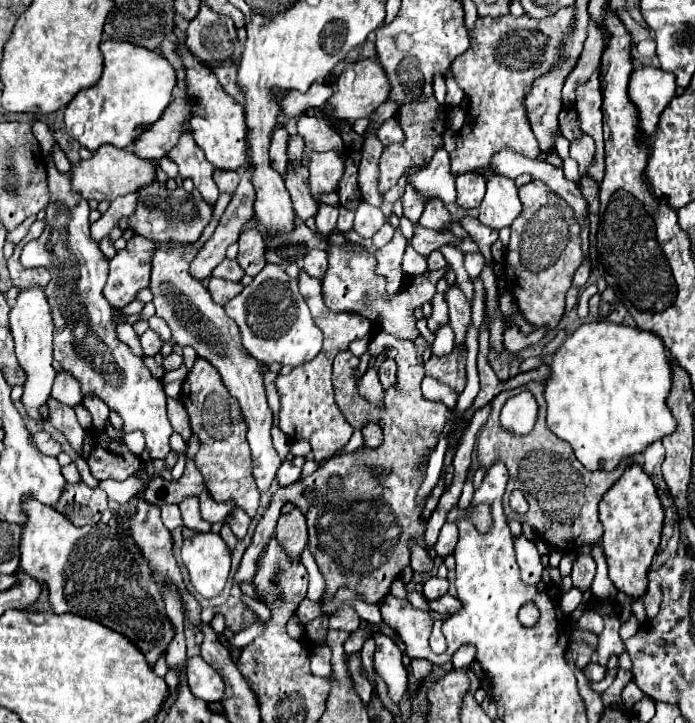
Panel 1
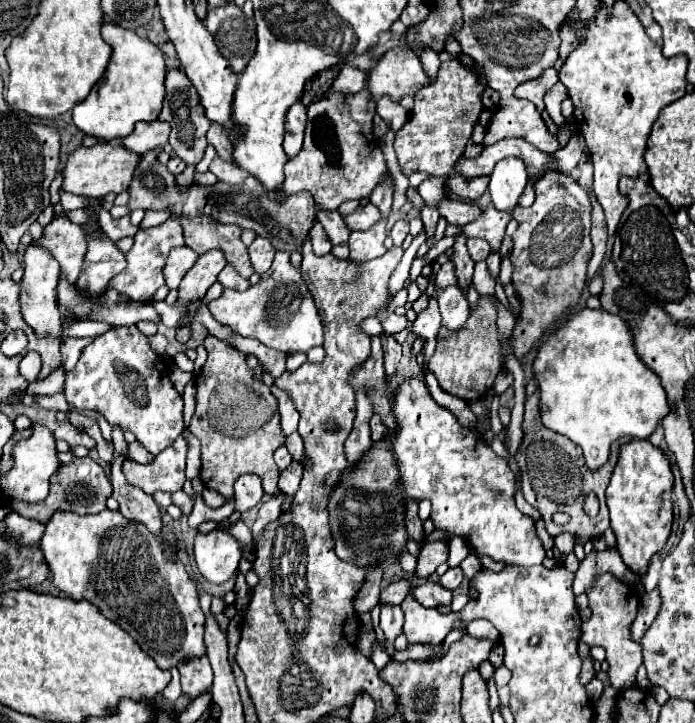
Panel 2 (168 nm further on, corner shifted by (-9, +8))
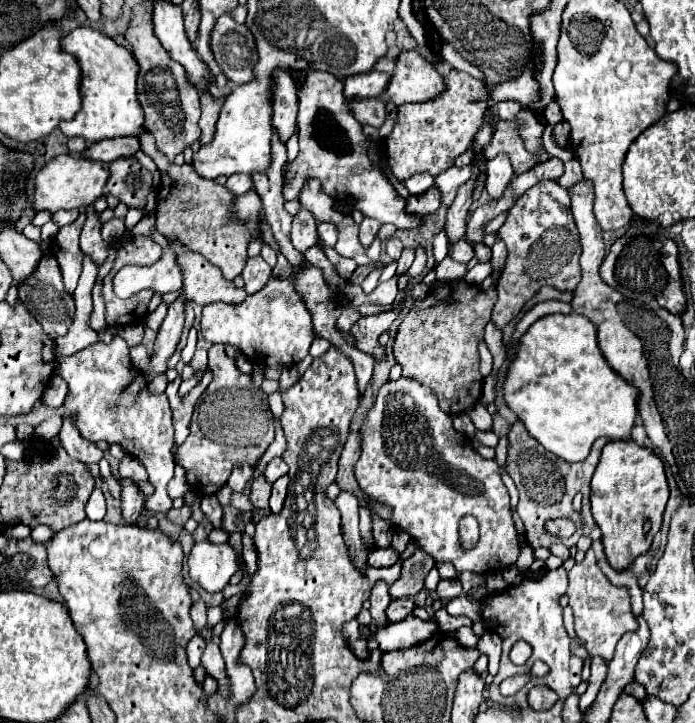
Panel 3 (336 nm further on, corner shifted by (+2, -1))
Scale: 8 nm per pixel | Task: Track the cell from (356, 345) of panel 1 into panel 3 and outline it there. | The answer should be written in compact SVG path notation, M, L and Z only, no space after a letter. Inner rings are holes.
M461 238L461 240L449 244L449 256L451 256L453 260L457 260L457 262L467 264L467 262L475 256L475 252L473 252L471 244L469 244L465 238Z

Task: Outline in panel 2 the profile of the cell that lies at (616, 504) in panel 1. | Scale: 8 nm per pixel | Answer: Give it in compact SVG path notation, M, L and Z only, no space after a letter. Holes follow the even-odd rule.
M632 441L622 447L616 471L612 473L610 485L606 489L606 503L610 509L612 531L618 539L618 553L622 561L638 575L646 575L652 555L664 547L670 535L672 485L674 477L670 463L660 449L648 441Z

